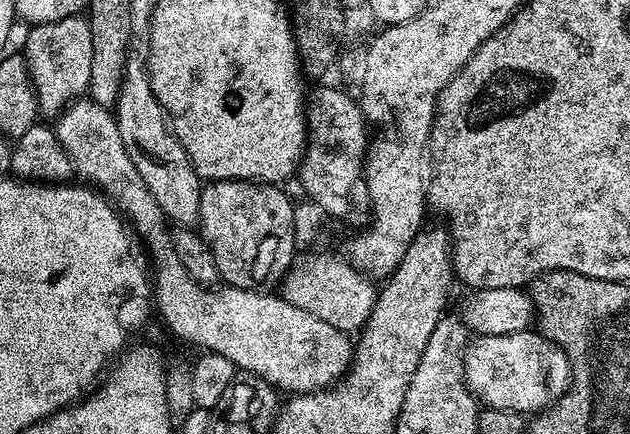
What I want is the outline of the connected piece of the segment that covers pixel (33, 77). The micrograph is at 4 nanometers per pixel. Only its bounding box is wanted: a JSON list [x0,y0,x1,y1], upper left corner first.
[22,17,94,116]

